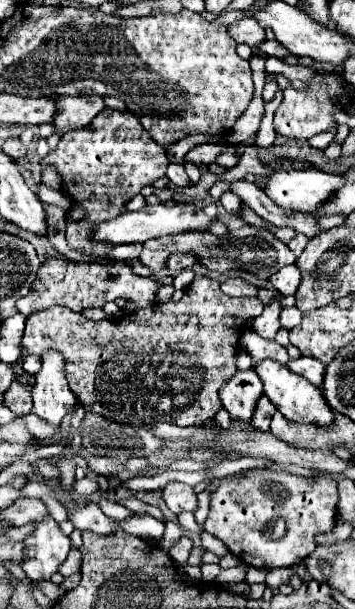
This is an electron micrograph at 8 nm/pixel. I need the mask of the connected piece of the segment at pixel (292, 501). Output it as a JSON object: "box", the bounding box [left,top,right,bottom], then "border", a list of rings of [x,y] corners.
{"box":[203,470,337,570],"border":[[[247,470],[241,480],[221,482],[217,492],[211,494],[211,512],[203,528],[223,540],[233,556],[241,558],[245,564],[273,570],[291,568],[305,560],[315,550],[315,536],[331,532],[337,518],[337,486],[333,480],[315,478],[313,482],[303,476],[273,470]]]}

